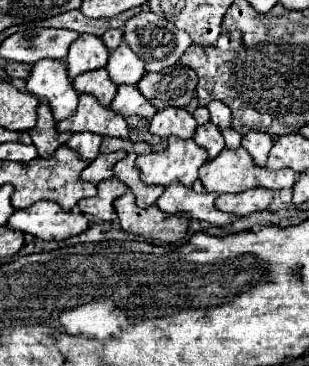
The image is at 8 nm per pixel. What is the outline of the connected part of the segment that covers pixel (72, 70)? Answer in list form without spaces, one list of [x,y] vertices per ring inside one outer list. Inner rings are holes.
[[[79,35],[79,39],[73,41],[69,47],[67,73],[71,79],[75,79],[75,75],[105,67],[107,57],[109,57],[109,51],[99,37]]]

